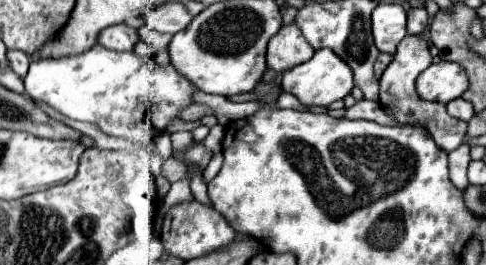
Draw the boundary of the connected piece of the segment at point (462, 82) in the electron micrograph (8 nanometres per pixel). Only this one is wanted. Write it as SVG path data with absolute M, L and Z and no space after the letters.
M440 61L422 71L416 79L416 91L424 101L448 103L462 97L468 87L466 71L450 61Z

